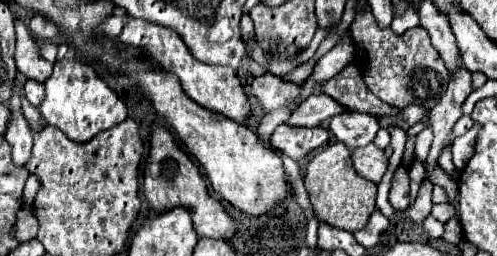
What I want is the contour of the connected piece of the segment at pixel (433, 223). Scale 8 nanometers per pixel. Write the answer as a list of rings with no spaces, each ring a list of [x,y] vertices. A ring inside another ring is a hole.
[[[429,214],[429,216],[423,220],[423,228],[427,230],[427,234],[429,234],[431,238],[441,238],[441,236],[443,236],[443,224],[441,224],[437,218],[433,218],[433,214]]]

